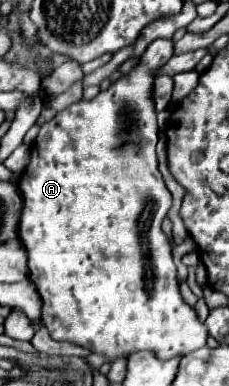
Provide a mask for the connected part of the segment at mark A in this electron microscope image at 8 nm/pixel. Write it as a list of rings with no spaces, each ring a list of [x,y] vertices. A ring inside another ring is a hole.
[[[158,38],[146,48],[146,52],[140,58],[140,64],[130,74],[116,80],[106,92],[100,92],[90,102],[80,100],[80,102],[68,106],[66,110],[58,112],[50,122],[46,122],[40,128],[38,138],[30,152],[32,154],[30,164],[18,182],[18,188],[22,190],[22,198],[24,198],[24,208],[22,208],[22,216],[20,216],[20,240],[24,242],[24,246],[28,250],[30,280],[36,284],[36,290],[42,298],[42,316],[40,316],[42,324],[48,328],[48,332],[54,340],[66,340],[66,342],[80,344],[84,348],[90,348],[96,354],[106,354],[110,360],[116,360],[118,356],[126,356],[126,354],[132,354],[138,350],[156,352],[156,356],[166,360],[166,358],[172,358],[178,354],[190,354],[190,352],[206,346],[206,338],[208,338],[208,330],[196,318],[194,308],[184,304],[184,300],[180,296],[178,280],[176,280],[176,266],[172,262],[172,248],[160,228],[160,224],[172,204],[172,196],[170,196],[168,188],[164,186],[162,174],[158,172],[158,160],[156,160],[156,150],[154,150],[156,142],[158,142],[158,126],[156,126],[156,112],[154,112],[154,104],[152,104],[152,80],[154,80],[152,70],[164,66],[166,60],[170,60],[172,56],[174,56],[174,40]],[[144,210],[150,212],[150,228],[146,232],[142,232],[138,228],[138,220],[144,214]],[[146,268],[152,268],[152,282],[148,282]]]

